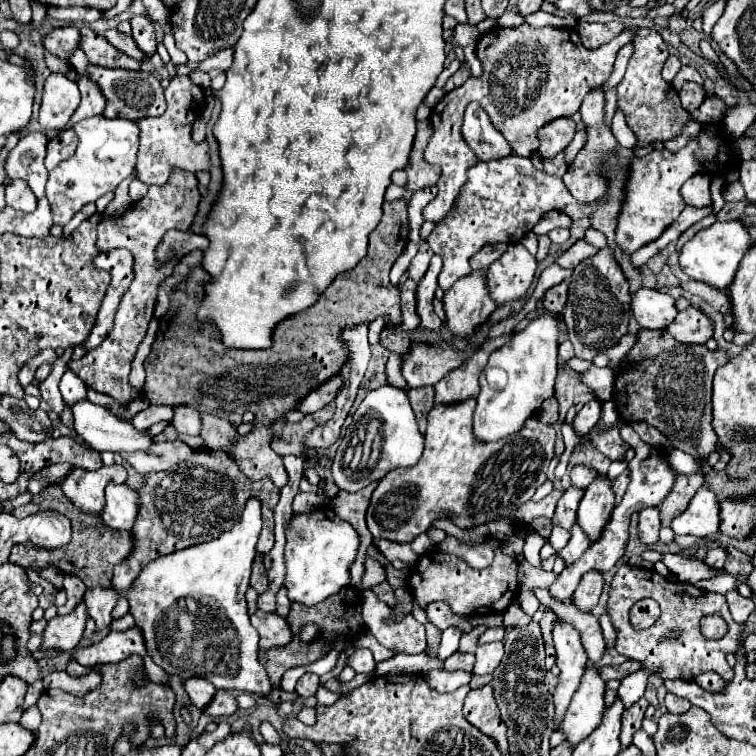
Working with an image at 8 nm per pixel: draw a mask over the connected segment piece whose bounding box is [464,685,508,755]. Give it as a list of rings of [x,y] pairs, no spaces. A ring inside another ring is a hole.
[[[490,685],[474,689],[466,695],[464,717],[470,725],[474,725],[476,729],[480,729],[484,735],[490,737],[502,755],[508,753],[506,725],[502,723],[502,719],[498,715],[498,705],[494,701]]]

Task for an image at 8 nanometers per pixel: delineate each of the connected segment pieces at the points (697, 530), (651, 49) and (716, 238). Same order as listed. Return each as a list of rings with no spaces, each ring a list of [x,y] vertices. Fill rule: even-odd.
[[[702,487],[688,509],[672,519],[670,529],[674,535],[696,535],[704,537],[710,533],[718,533],[718,501],[712,491]]]
[[[636,29],[632,45],[634,53],[628,61],[624,79],[616,87],[616,97],[618,97],[618,109],[624,113],[628,127],[638,137],[636,145],[648,147],[654,141],[666,141],[676,137],[682,131],[682,127],[690,121],[690,117],[682,109],[678,93],[660,75],[664,61],[668,59],[668,45],[662,41],[660,33],[656,29]]]
[[[716,221],[708,229],[698,231],[690,241],[684,243],[680,251],[680,269],[694,281],[702,281],[716,289],[728,289],[742,255],[750,247],[750,235],[740,221]]]

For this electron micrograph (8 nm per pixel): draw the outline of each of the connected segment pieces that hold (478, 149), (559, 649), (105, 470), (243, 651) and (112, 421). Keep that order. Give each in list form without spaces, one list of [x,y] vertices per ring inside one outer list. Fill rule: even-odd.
[[[472,101],[464,113],[462,137],[480,161],[494,161],[512,153],[512,147],[498,131],[488,131],[488,123],[492,121],[488,119],[486,111]]]
[[[558,619],[554,623],[554,647],[556,647],[556,665],[560,669],[558,675],[558,687],[554,693],[556,703],[556,723],[562,719],[574,691],[578,689],[578,683],[584,673],[584,665],[588,661],[586,651],[580,641],[580,633],[570,623]]]
[[[120,465],[112,467],[100,467],[96,471],[84,471],[84,469],[72,469],[68,477],[62,481],[62,491],[66,499],[78,507],[82,513],[98,513],[102,511],[104,503],[104,489],[108,483],[124,483],[126,481],[126,469]]]
[[[248,499],[242,519],[218,539],[210,543],[200,543],[182,551],[174,551],[160,559],[148,563],[136,581],[126,591],[130,615],[136,627],[142,631],[146,653],[152,661],[162,667],[168,675],[178,675],[182,679],[204,677],[216,689],[228,691],[248,691],[268,695],[272,691],[268,673],[258,661],[258,631],[252,627],[244,593],[250,585],[252,561],[256,557],[256,541],[262,529],[262,511],[256,499]]]
[[[78,401],[70,407],[74,417],[74,431],[96,451],[144,451],[154,441],[146,431],[136,431],[130,423],[120,421],[102,405]]]

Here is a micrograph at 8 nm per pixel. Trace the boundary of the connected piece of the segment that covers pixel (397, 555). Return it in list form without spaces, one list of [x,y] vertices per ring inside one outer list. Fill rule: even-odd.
[[[374,539],[372,545],[376,545],[376,549],[378,549],[388,561],[400,559],[400,561],[410,563],[410,567],[418,561],[418,555],[412,553],[410,545],[406,545],[406,543],[394,543],[394,541],[388,541],[388,539]]]

